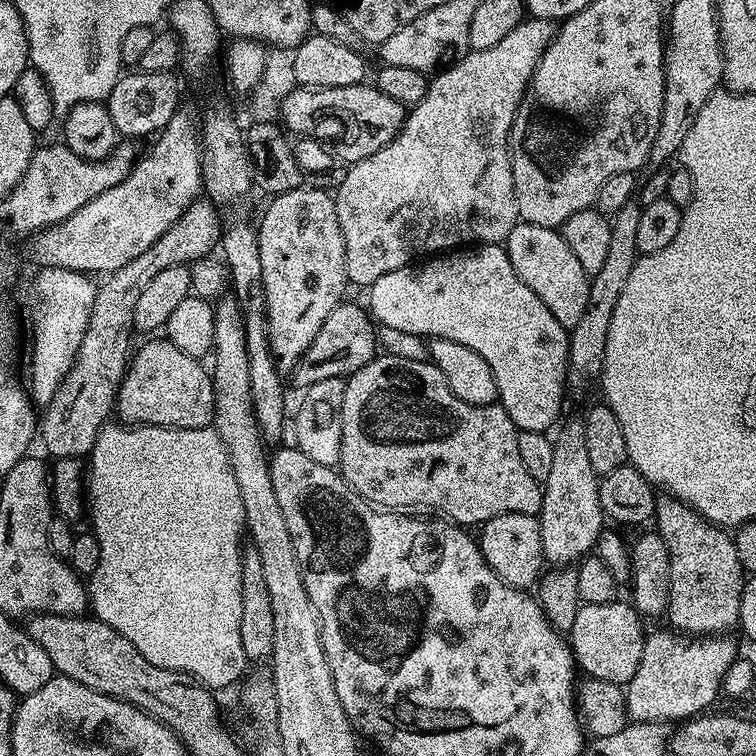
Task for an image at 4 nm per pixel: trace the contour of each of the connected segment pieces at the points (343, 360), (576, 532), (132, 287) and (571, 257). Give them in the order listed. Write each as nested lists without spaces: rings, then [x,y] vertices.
[[[341,302],[330,310],[326,322],[322,322],[322,330],[318,330],[314,342],[310,342],[310,350],[302,354],[296,371],[291,373],[290,380],[307,390],[314,382],[322,382],[326,378],[349,377],[353,372],[366,366],[378,355],[378,328],[371,315],[363,307]]]
[[[579,419],[570,421],[554,436],[554,462],[550,465],[550,474],[542,482],[542,491],[544,497],[538,519],[545,561],[552,566],[575,565],[595,549],[596,539],[606,528],[606,517],[600,505],[600,481],[594,466],[590,466],[590,457],[586,454],[584,425]]]
[[[197,198],[184,211],[182,218],[178,218],[178,222],[174,222],[174,226],[170,226],[170,230],[166,230],[150,250],[146,250],[146,254],[138,254],[134,262],[126,262],[126,266],[107,273],[99,281],[94,310],[90,312],[90,322],[82,346],[78,346],[76,361],[58,390],[54,390],[54,398],[50,398],[38,420],[38,440],[44,443],[49,457],[84,458],[91,453],[98,434],[109,423],[111,416],[108,415],[113,415],[116,395],[128,370],[134,337],[134,306],[138,306],[142,290],[146,290],[152,279],[170,266],[191,266],[205,259],[211,253],[208,251],[219,245],[221,231],[222,216],[216,205],[208,198]]]
[[[517,222],[514,230],[510,230],[506,247],[514,272],[526,286],[530,286],[530,290],[534,290],[534,294],[538,294],[538,298],[542,298],[546,310],[550,310],[564,328],[570,330],[578,326],[586,311],[590,278],[586,270],[582,270],[582,262],[578,262],[574,250],[566,246],[563,235],[555,228]]]

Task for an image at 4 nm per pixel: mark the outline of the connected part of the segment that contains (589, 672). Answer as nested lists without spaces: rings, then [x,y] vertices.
[[[619,599],[601,604],[581,603],[578,614],[574,618],[574,626],[570,633],[572,652],[576,655],[576,665],[585,677],[601,680],[602,682],[614,682],[624,686],[630,678],[634,678],[634,670],[638,670],[638,662],[642,662],[642,650],[646,628],[643,628],[642,617],[631,603],[620,604]]]

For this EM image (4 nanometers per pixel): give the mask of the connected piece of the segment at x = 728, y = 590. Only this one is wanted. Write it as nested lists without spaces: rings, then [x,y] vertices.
[[[663,495],[657,499],[654,526],[666,544],[670,558],[670,586],[666,616],[677,631],[689,635],[715,635],[734,628],[740,619],[741,592],[744,589],[746,569],[738,558],[735,539],[719,525],[710,523],[688,504],[676,497]]]

